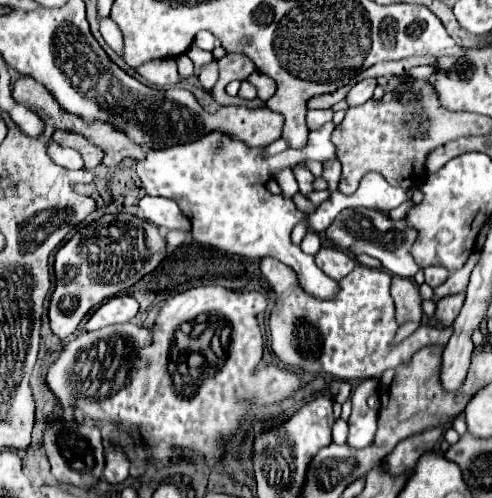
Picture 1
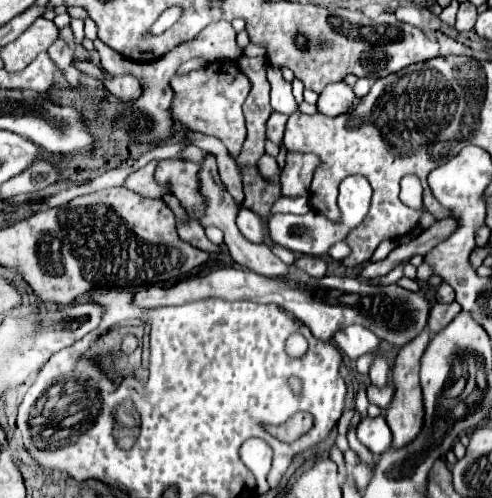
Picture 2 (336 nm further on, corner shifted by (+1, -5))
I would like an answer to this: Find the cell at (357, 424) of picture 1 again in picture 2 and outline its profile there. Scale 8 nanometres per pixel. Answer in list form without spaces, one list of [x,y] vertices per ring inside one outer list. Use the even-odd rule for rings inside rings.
[[[382,415],[374,417],[374,419],[366,417],[364,421],[360,421],[360,425],[356,427],[356,435],[358,435],[360,443],[372,451],[374,457],[382,455],[386,449],[392,447],[392,433]]]

